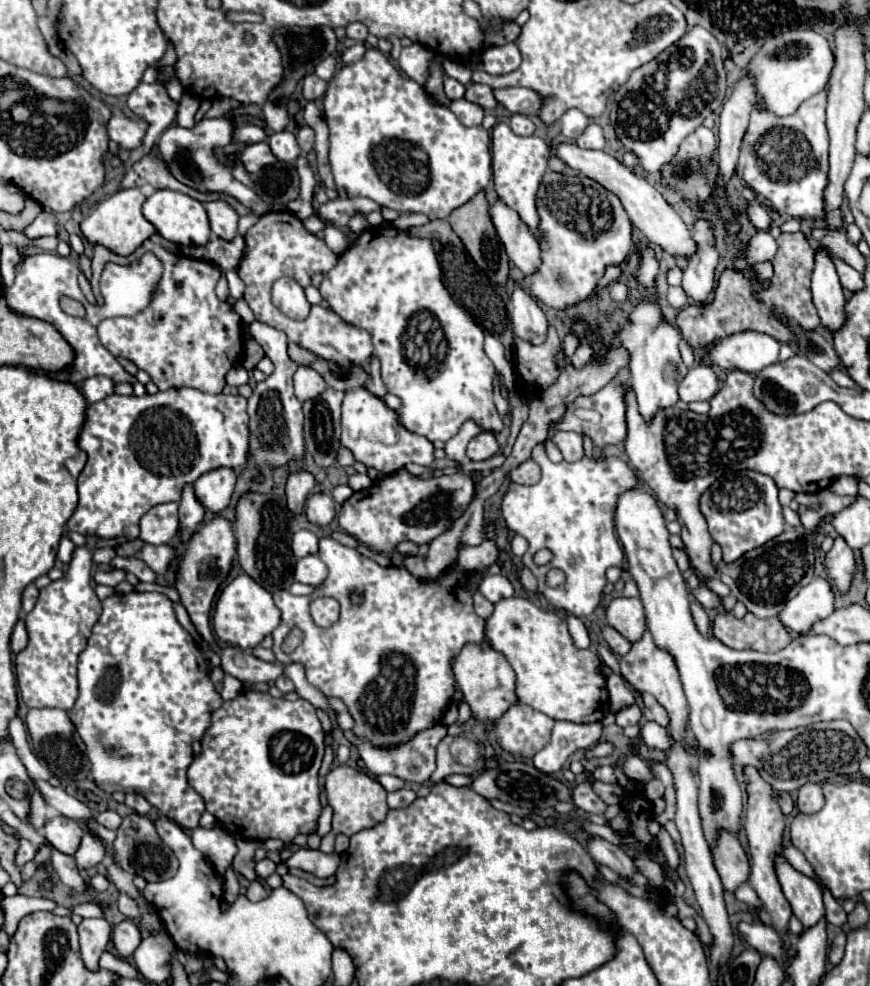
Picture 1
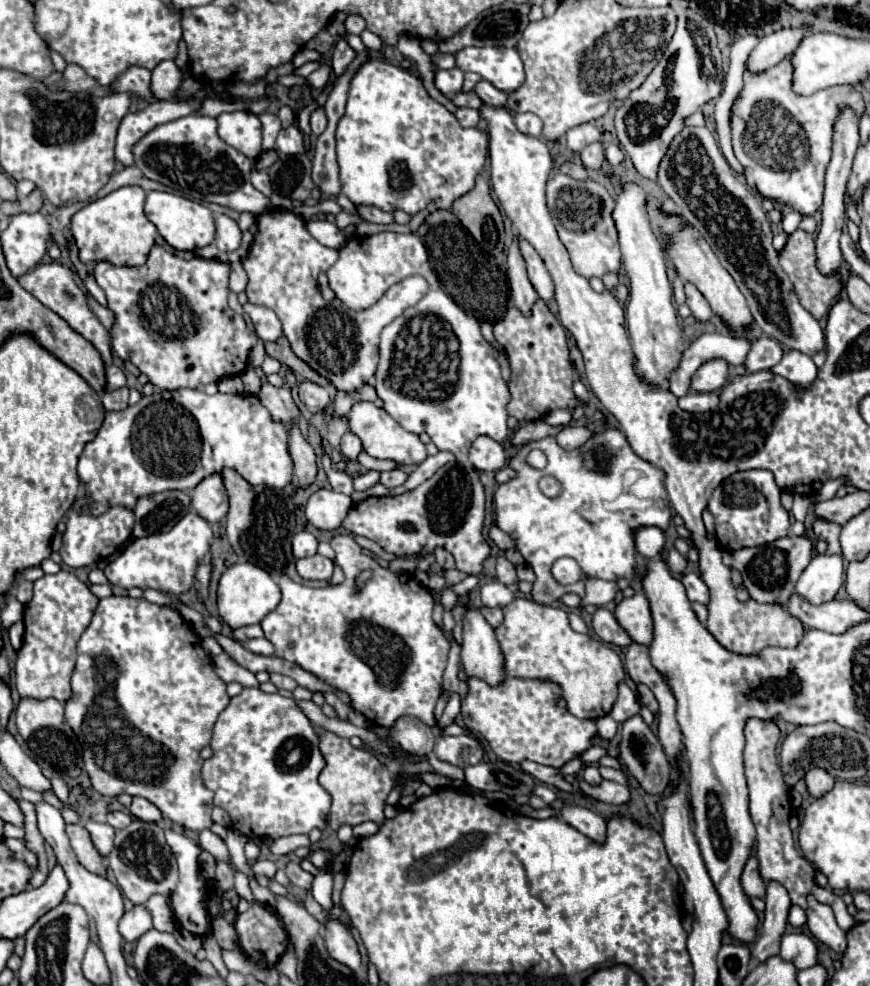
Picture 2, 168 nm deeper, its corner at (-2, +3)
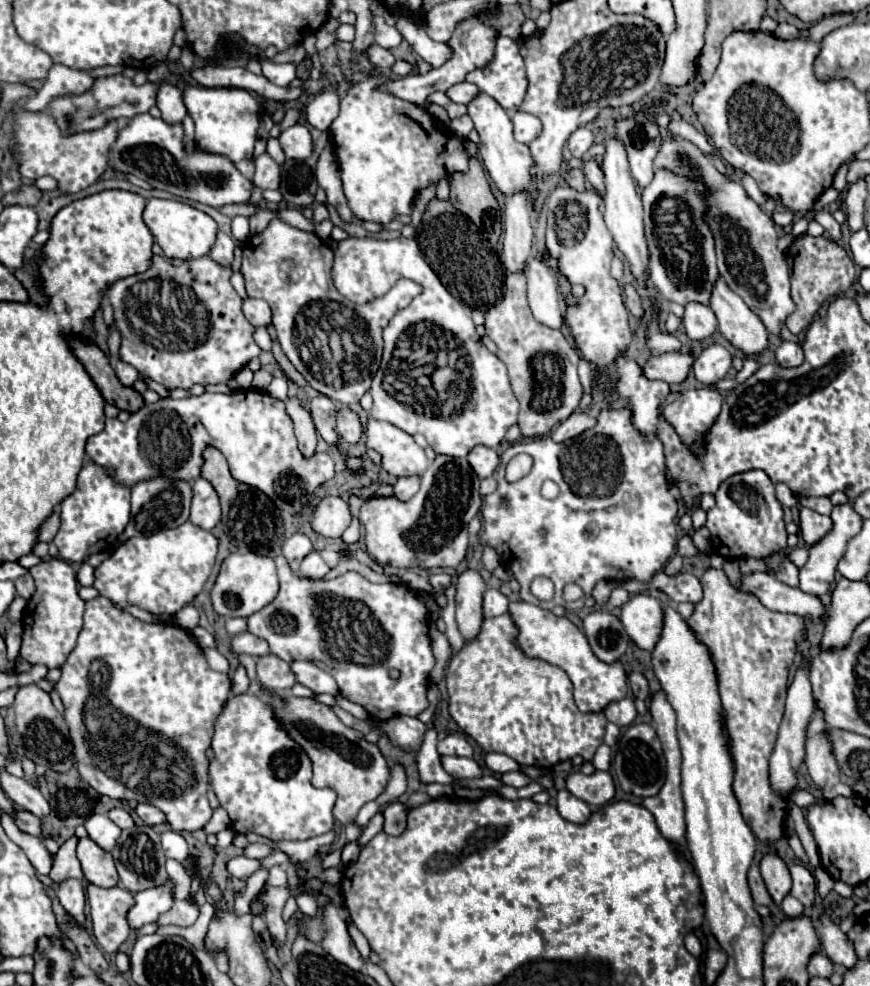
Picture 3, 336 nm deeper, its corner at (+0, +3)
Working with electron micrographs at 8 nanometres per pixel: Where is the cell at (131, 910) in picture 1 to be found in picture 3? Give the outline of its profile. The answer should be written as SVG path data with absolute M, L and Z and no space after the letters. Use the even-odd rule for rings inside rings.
M134 826L134 828L122 830L122 836L120 836L116 848L112 850L112 856L114 856L116 868L118 868L122 886L126 890L130 890L132 894L158 886L168 878L166 868L164 868L166 856L164 856L162 844L160 844L160 836L150 826Z

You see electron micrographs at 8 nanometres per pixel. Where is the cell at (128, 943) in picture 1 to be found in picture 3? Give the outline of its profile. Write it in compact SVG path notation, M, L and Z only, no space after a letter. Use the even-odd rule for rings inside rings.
M168 878L162 886L146 888L136 894L136 904L128 912L128 924L138 930L148 922L156 922L156 918L172 908L174 902L174 882Z

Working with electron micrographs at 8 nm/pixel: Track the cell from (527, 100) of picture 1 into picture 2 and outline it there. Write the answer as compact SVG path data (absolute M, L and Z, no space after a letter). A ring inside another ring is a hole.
M480 80L474 86L474 92L484 100L484 104L488 106L506 106L508 104L508 96L510 92L502 92L498 90L494 84L490 84L488 80Z

